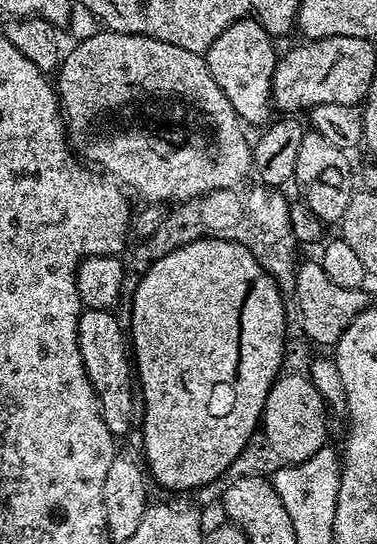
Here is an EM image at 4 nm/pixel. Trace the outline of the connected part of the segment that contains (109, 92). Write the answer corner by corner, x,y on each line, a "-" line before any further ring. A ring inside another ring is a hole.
98,30
96,34
91,36
91,38
80,40
73,47
75,48
66,56
66,58
64,55
64,58
60,63
57,72
57,75
59,74
59,80
56,80
55,87
58,92
58,103
61,105
61,115
65,121
66,137
71,145
72,151
76,153
86,165
92,166
94,169
100,170
116,178
130,193
138,192
138,194
145,199
143,200
145,202
165,202
168,201
168,196
178,196
176,199
182,202
195,199
197,196
206,195
208,192
215,191
217,188
236,189
239,185
237,183
239,183
248,172
251,172
251,140
248,140
248,138
245,137
244,130
246,131
246,129
243,127
237,111
233,109
231,102
226,98
223,94
223,90
219,88
218,83
215,82
214,78
211,76
209,67
206,65
204,57
200,53
184,50
182,47
175,46
174,43
160,42
159,39
147,38
145,35
133,35
127,34
126,32
111,32
108,30

